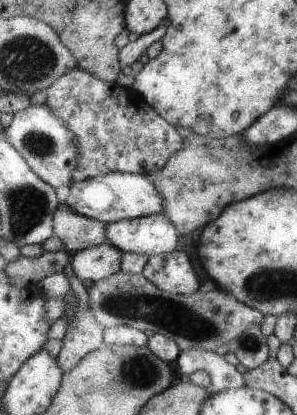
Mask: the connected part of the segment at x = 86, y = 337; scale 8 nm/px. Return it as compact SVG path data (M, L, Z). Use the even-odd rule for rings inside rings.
M81 296L81 306L80 326L67 332L67 336L62 339L63 347L56 358L64 374L71 372L89 352L105 346L106 327L90 311L88 296Z

